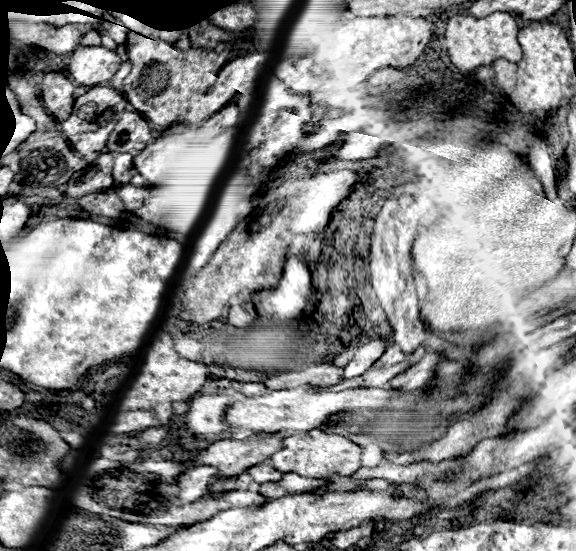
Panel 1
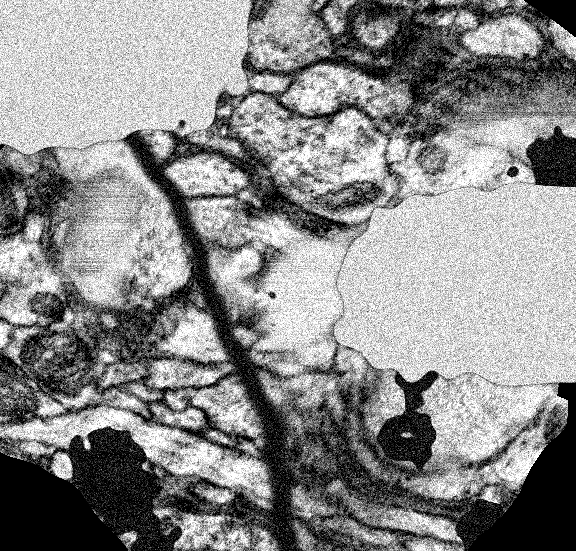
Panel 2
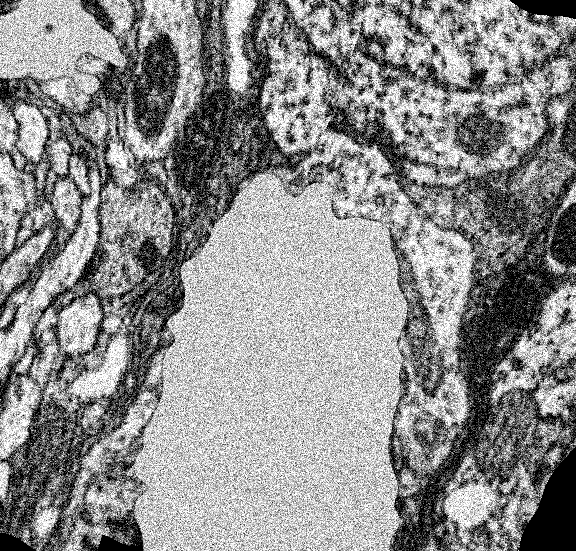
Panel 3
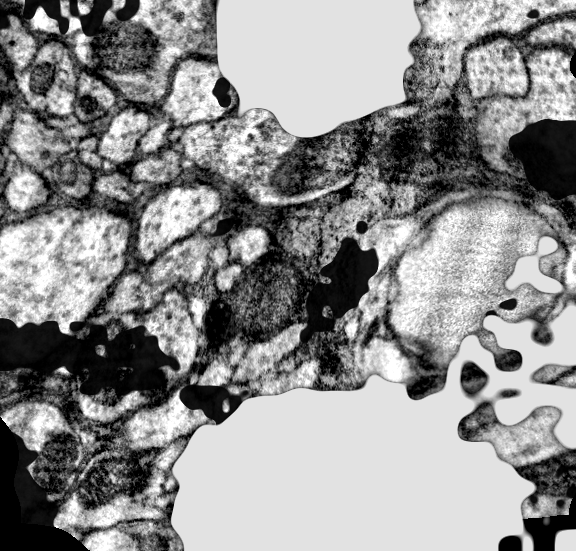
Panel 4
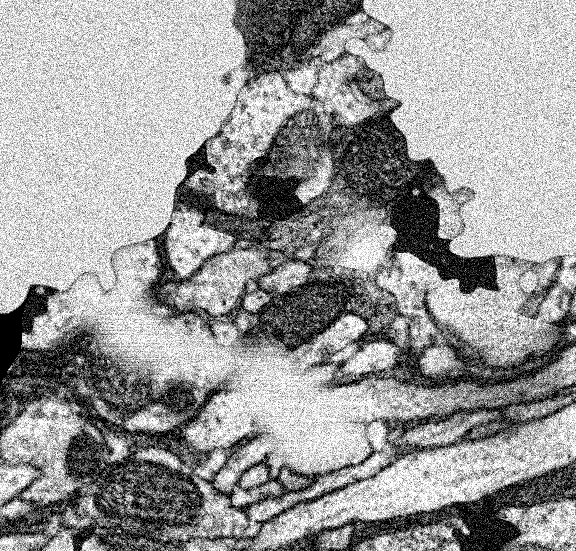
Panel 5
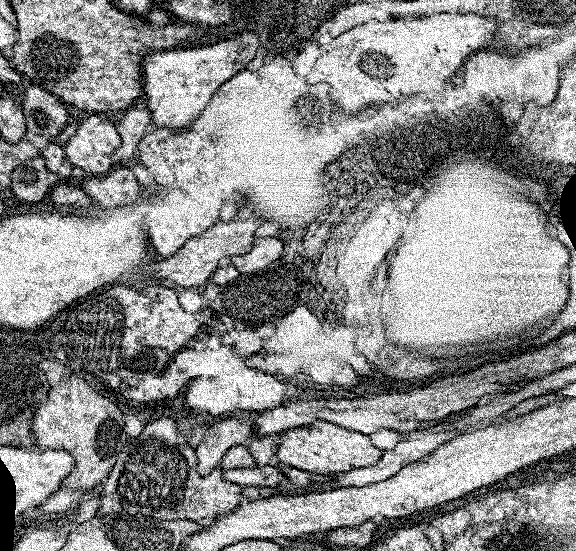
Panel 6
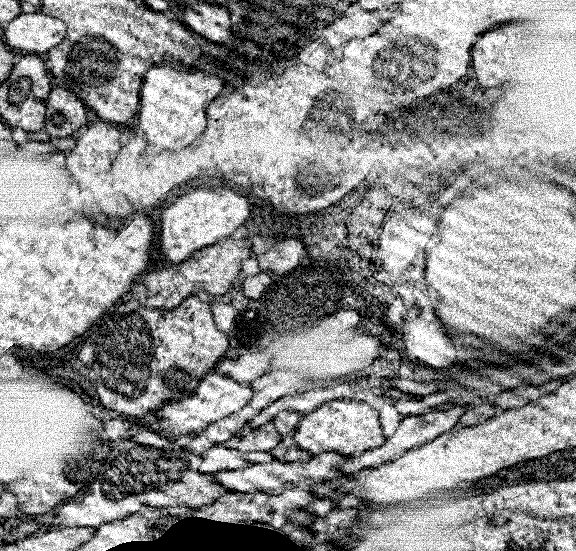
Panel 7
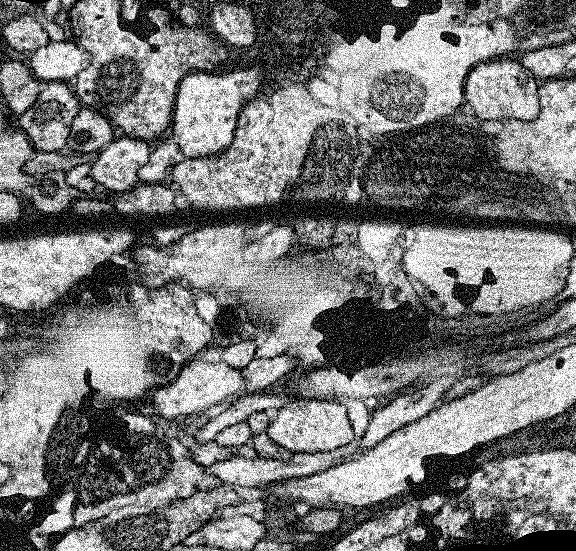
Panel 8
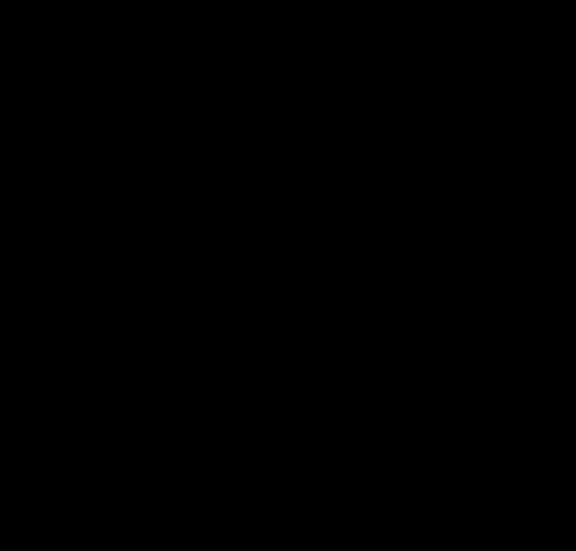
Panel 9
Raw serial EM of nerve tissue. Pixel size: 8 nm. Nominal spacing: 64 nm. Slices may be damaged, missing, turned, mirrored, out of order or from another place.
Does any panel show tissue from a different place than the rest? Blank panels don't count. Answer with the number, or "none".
3

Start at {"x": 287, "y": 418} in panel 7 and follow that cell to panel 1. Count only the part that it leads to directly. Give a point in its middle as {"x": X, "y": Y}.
{"x": 263, "y": 474}

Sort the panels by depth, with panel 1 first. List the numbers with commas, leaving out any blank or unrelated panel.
1, 2, 6, 5, 8, 7, 4

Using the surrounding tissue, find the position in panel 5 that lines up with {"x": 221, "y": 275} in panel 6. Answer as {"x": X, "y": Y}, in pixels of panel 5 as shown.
{"x": 254, "y": 299}

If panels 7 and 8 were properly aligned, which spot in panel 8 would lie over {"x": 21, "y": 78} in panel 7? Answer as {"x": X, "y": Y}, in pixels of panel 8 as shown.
{"x": 48, "y": 102}

